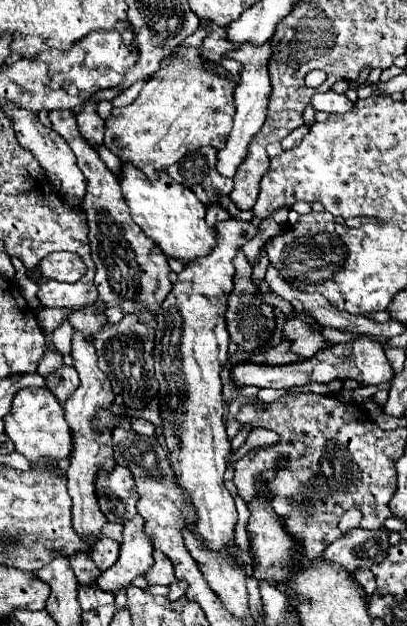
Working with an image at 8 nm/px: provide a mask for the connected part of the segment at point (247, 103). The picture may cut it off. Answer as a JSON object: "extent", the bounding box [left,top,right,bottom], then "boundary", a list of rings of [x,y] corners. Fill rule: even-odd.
{"extent":[218,41,270,177],"boundary":[[[270,41],[266,45],[242,45],[238,51],[230,53],[232,59],[240,61],[244,65],[244,71],[240,73],[236,91],[234,91],[234,101],[236,101],[236,115],[234,115],[234,127],[232,133],[228,135],[226,149],[218,151],[218,171],[224,177],[234,177],[238,165],[246,159],[248,153],[248,143],[252,135],[256,135],[266,119],[266,109],[270,101],[270,77],[268,77],[268,59],[270,59]]]}

